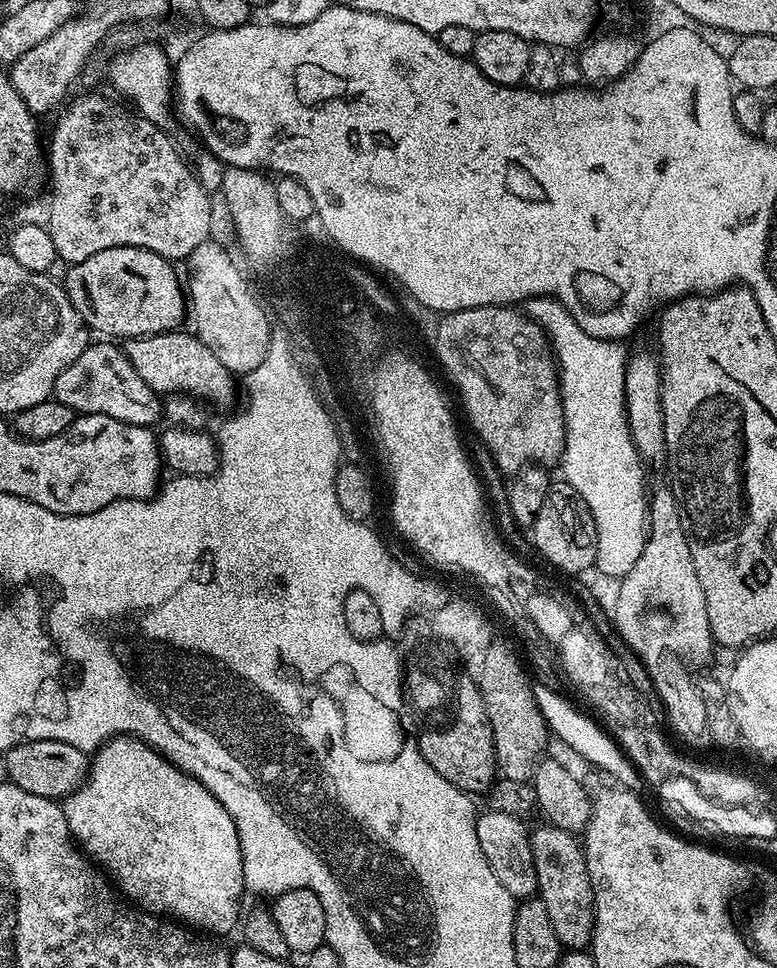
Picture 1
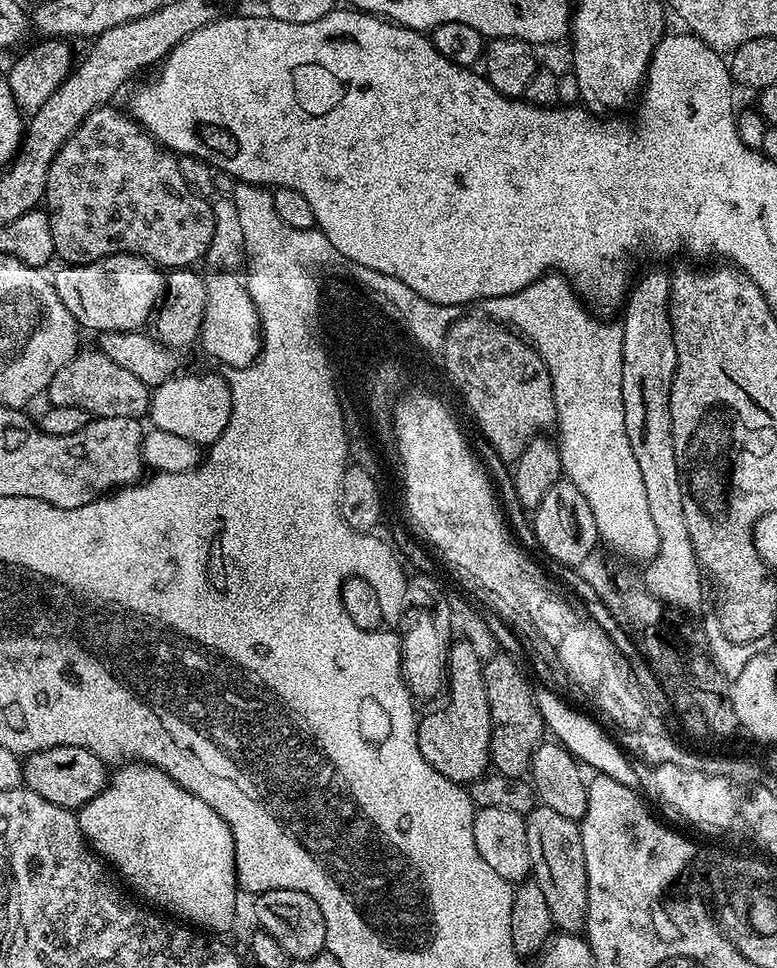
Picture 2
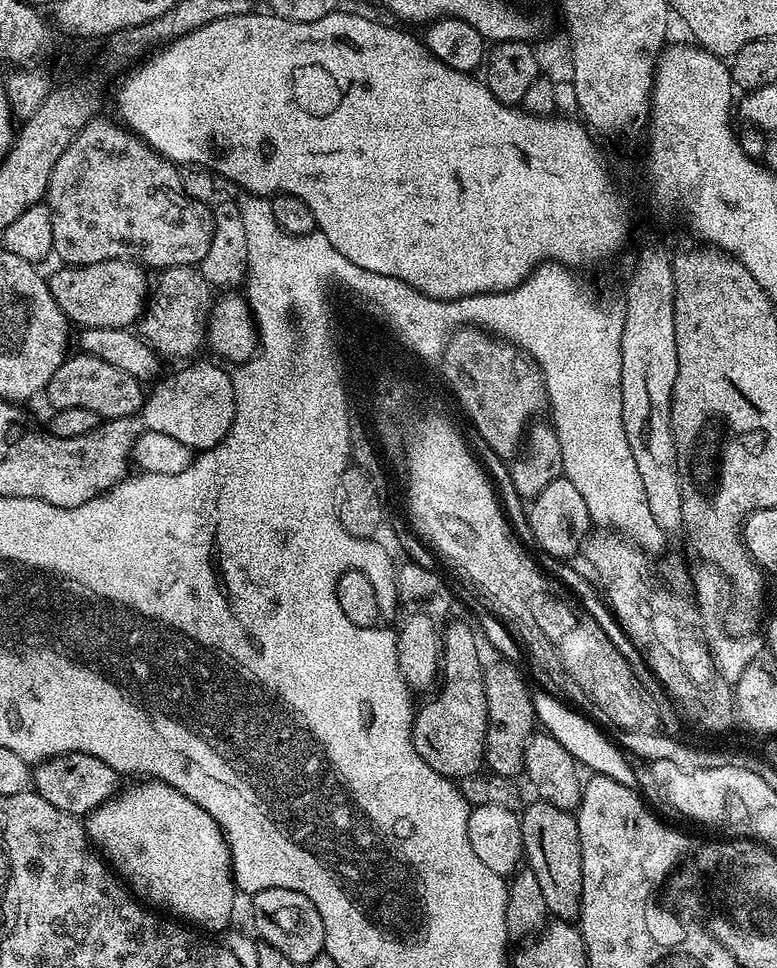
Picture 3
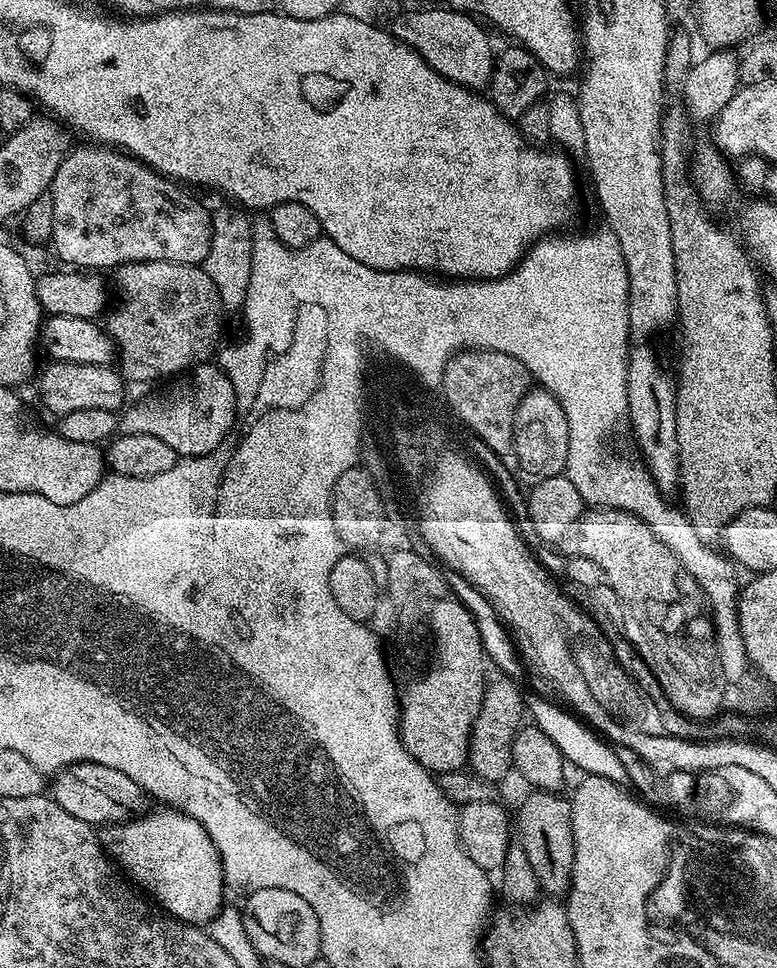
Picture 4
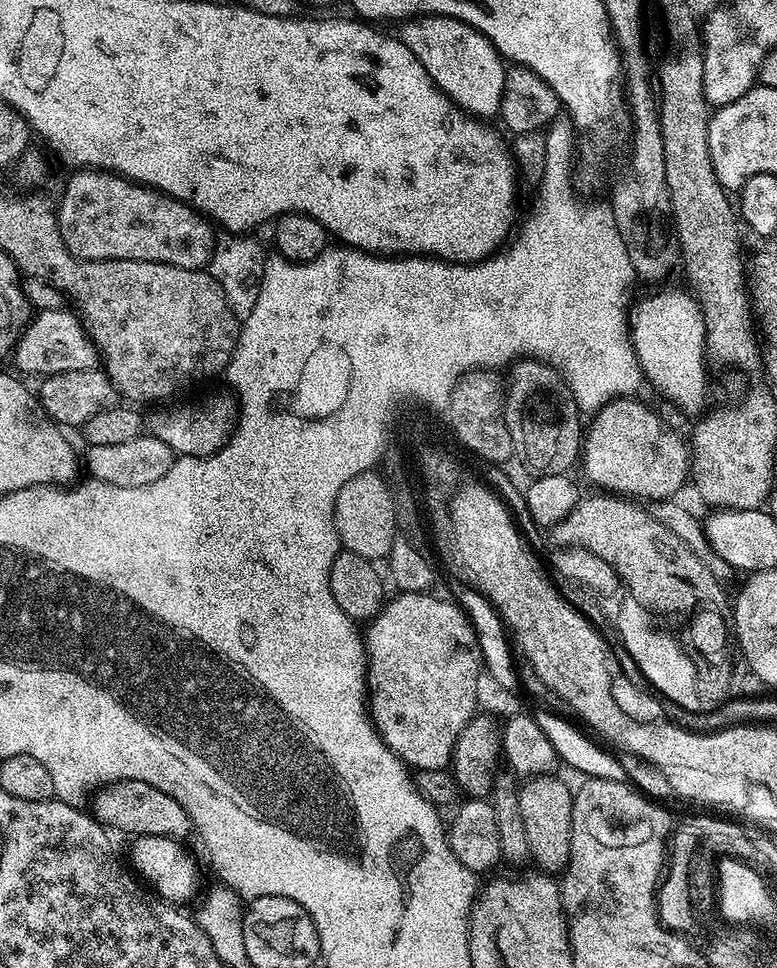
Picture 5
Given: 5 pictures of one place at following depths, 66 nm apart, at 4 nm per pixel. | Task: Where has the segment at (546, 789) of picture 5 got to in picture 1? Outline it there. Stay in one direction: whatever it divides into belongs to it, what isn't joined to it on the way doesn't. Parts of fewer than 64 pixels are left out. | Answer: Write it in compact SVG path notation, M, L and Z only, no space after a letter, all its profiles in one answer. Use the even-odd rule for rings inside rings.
M547 822L531 833L534 866L538 874L538 899L546 902L550 926L558 934L558 942L568 950L584 950L592 943L596 925L596 899L588 877L584 845L573 833Z

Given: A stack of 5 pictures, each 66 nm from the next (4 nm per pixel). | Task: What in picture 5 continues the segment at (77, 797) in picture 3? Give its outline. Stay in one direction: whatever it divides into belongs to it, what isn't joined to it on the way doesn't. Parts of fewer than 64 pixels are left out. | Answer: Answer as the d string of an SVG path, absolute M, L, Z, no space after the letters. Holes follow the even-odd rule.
M114 780L105 783L101 791L92 800L91 815L95 816L105 828L120 832L132 832L137 836L171 836L184 838L187 832L193 831L192 819L182 810L170 794L162 794L154 786L141 780Z

